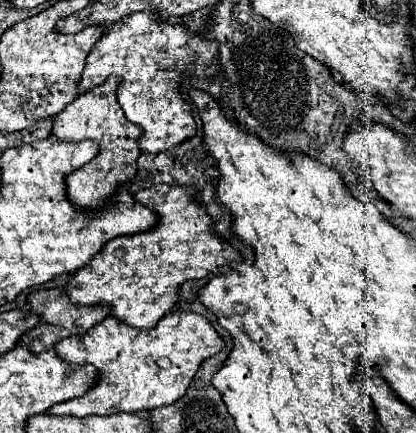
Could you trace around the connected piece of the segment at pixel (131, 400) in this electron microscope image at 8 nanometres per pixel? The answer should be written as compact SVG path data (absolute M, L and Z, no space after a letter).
M172 311L166 313L152 329L132 329L114 317L106 317L94 325L88 333L62 339L54 345L54 351L68 365L94 365L98 369L96 383L78 399L52 405L48 415L114 415L114 413L136 413L150 411L162 405L178 401L200 363L206 357L216 355L224 347L214 327L206 317L198 313Z

